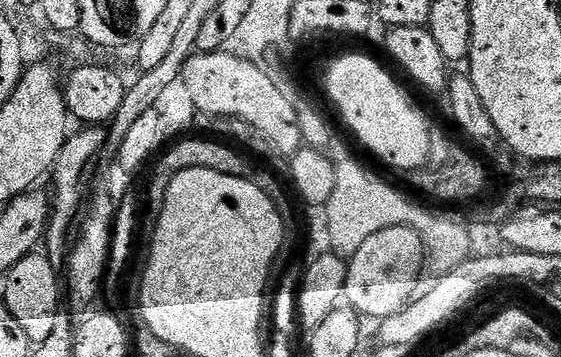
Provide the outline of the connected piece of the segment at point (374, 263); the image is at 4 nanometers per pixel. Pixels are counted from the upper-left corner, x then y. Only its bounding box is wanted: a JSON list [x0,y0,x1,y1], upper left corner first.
[344,226,426,320]

